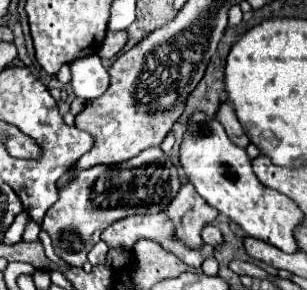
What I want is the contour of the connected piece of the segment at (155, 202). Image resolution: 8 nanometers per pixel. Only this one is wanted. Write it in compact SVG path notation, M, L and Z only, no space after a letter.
M160 148L150 154L136 156L126 164L116 166L92 166L80 170L66 186L58 190L58 202L52 204L44 216L42 228L50 234L54 252L70 266L84 266L86 254L100 240L100 234L112 222L132 214L156 214L162 212L168 202L180 190L180 176L176 166L170 162Z

